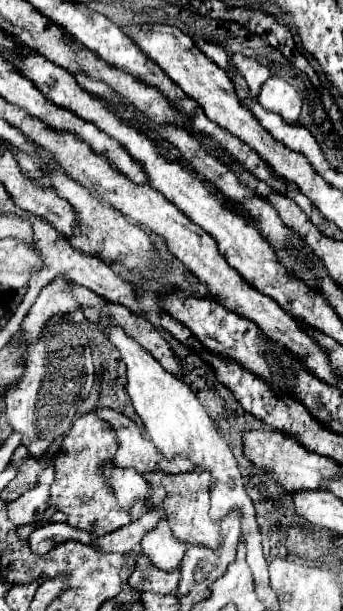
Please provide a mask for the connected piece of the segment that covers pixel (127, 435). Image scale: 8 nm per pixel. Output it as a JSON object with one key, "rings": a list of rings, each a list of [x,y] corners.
{"rings":[[[96,409],[100,419],[106,419],[106,423],[110,423],[114,427],[114,431],[118,433],[118,455],[114,459],[116,467],[122,469],[136,469],[140,475],[144,473],[152,473],[152,471],[166,471],[166,473],[186,473],[186,471],[196,471],[198,467],[192,463],[190,457],[186,455],[174,455],[174,457],[166,457],[162,455],[160,449],[154,447],[152,441],[148,441],[140,427],[128,419],[126,415],[112,411],[112,409]]]}

